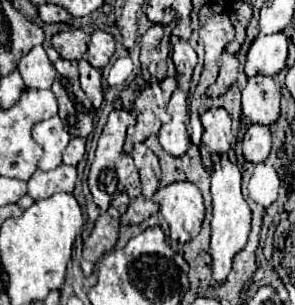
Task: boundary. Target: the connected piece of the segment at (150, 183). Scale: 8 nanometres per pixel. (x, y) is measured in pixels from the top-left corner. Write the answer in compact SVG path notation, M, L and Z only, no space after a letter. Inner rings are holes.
M134 144L132 158L134 158L134 164L136 164L138 172L140 172L142 196L134 200L134 204L130 206L130 210L134 208L134 212L138 212L138 208L140 208L140 214L144 214L144 212L154 214L156 212L156 204L152 204L152 196L156 194L156 190L160 186L160 174L162 174L158 158L144 144Z

